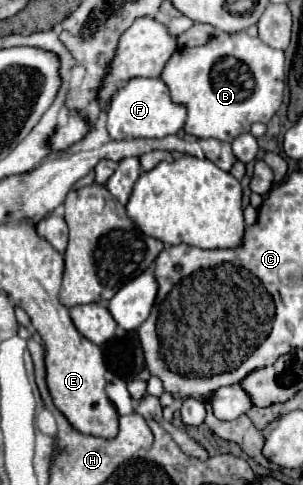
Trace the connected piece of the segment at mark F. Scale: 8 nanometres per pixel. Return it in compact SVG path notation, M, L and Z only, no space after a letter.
M130 79L124 87L118 89L116 97L110 99L106 111L106 129L112 139L152 139L152 137L166 137L174 135L184 127L186 109L182 105L174 105L170 101L168 87L162 79Z

